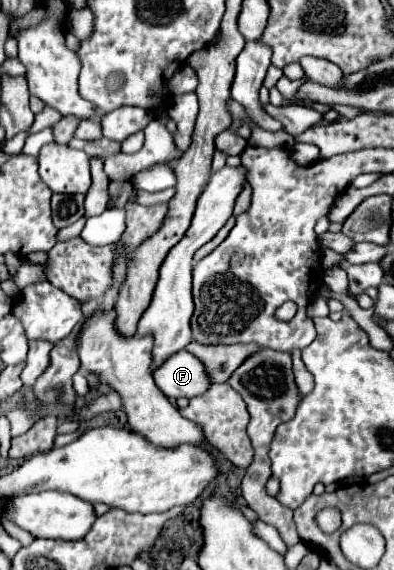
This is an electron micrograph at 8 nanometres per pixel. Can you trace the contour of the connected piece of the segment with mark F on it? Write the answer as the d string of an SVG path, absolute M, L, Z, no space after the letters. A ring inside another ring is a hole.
M188 350L176 352L160 368L156 368L154 382L172 400L200 396L212 384L204 364Z

